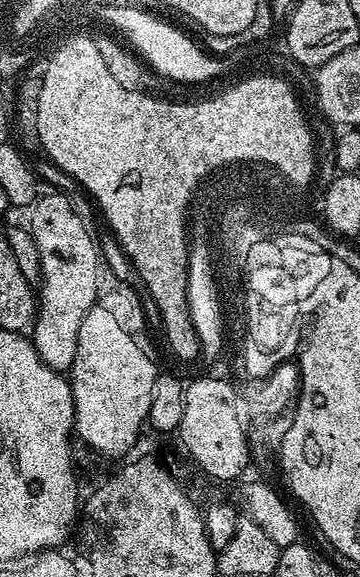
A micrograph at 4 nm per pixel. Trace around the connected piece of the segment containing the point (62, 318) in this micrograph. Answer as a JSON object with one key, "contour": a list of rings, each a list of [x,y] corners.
{"contour":[[[41,194],[32,204],[30,214],[30,230],[34,241],[38,241],[38,254],[42,257],[42,286],[38,291],[30,338],[46,366],[68,373],[74,365],[74,353],[78,353],[78,329],[82,317],[86,317],[88,310],[96,305],[96,243],[83,217],[64,195]]]}

